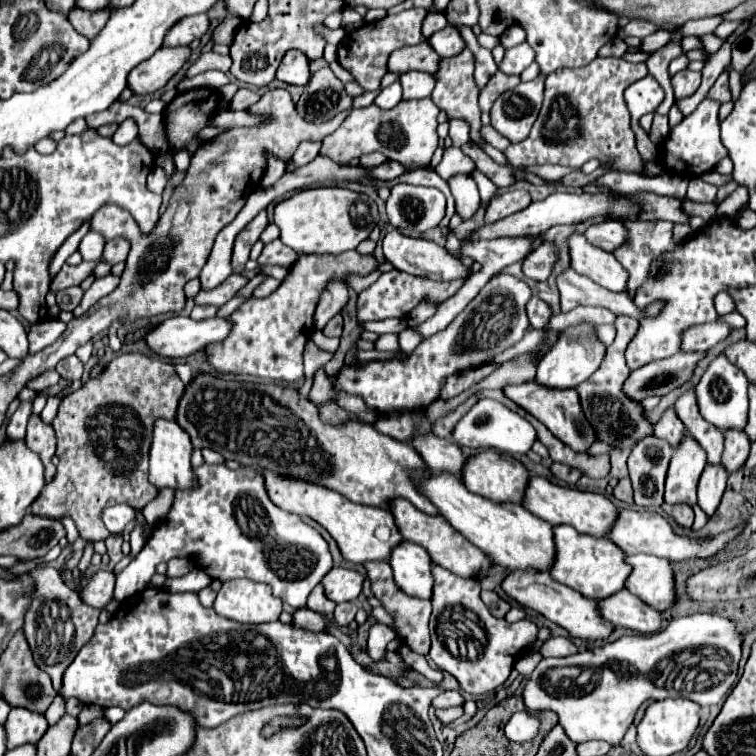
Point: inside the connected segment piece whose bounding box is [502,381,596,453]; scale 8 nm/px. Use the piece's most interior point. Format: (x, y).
(560, 411)

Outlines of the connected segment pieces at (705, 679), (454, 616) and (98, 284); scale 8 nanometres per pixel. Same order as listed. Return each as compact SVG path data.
M716 613L678 617L664 631L648 637L622 637L570 657L542 659L532 671L522 697L530 711L556 711L560 725L574 743L602 739L618 745L646 699L658 701L674 695L676 675L678 697L686 697L702 707L720 703L738 681L742 641L744 633L728 617Z
M432 565L432 575L432 661L440 669L452 673L466 693L480 695L494 691L508 679L516 657L536 639L538 627L528 619L508 623L506 619L492 617L480 599L480 583L476 579L458 577L440 565Z
M108 273L108 275L102 277L102 279L94 279L94 283L90 285L90 289L84 293L80 305L72 311L74 317L80 317L80 315L86 313L98 299L110 295L110 293L118 287L118 283L120 283L120 277L118 277L118 275L112 275L112 273Z

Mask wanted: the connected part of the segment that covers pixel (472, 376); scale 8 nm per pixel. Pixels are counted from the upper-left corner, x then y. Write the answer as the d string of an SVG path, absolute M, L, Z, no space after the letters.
M482 367L476 371L462 371L458 375L450 375L450 379L446 379L446 387L442 387L442 395L438 395L440 399L450 399L454 395L460 395L462 391L470 389L474 383L478 383L484 375L488 375L494 367Z

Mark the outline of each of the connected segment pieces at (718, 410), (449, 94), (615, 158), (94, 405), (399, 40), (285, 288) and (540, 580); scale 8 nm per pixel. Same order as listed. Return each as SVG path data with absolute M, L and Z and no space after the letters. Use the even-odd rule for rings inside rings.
M726 355L716 357L706 369L704 377L696 387L696 401L702 417L708 423L716 425L722 433L730 429L742 431L748 423L748 381L746 375L742 375L742 371L726 359Z
M464 49L462 53L440 61L438 83L436 89L432 91L432 101L448 113L448 119L466 119L472 125L472 133L470 133L472 141L482 143L478 133L482 123L480 123L480 107L478 107L478 87L474 81L474 55L470 53L470 49Z
M596 57L586 67L554 71L544 81L544 103L530 131L530 137L522 143L510 145L504 151L508 163L514 169L534 163L582 167L590 159L600 159L602 163L612 161L614 171L638 173L642 169L642 157L636 149L636 135L630 127L630 113L624 101L624 91L626 87L630 87L630 83L636 83L646 75L646 63L628 63L616 57ZM566 107L576 109L580 117L580 133L570 141L566 141Z
M144 353L114 357L100 379L84 383L78 391L62 399L58 415L52 421L58 439L58 471L32 503L30 513L52 519L62 519L62 515L70 513L84 539L111 536L102 525L102 511L106 507L128 503L142 509L158 495L156 487L148 481L152 423L156 417L174 419L182 393L184 383L176 375L174 365ZM64 469L72 469L68 477Z
M416 7L410 11L402 11L398 15L388 15L374 23L366 23L362 29L348 33L338 47L338 63L356 77L356 81L364 87L364 91L380 89L380 81L388 73L386 63L388 63L390 53L400 47L418 45L424 41L420 29L422 29L422 21L424 21L426 13L428 13L426 9Z
M346 251L342 255L300 255L278 291L264 299L250 297L232 313L230 321L234 329L230 337L206 349L208 361L220 373L254 375L288 383L298 381L302 377L302 351L312 331L312 315L326 283L334 277L346 279L348 273L368 275L376 267L378 261L372 255L364 257L358 251Z
M510 571L502 581L502 589L510 599L518 601L524 609L532 609L544 615L548 621L564 627L572 637L606 639L614 629L610 623L600 619L598 607L594 607L596 603L592 599L586 599L578 591L560 585L550 575L546 575L546 571Z

